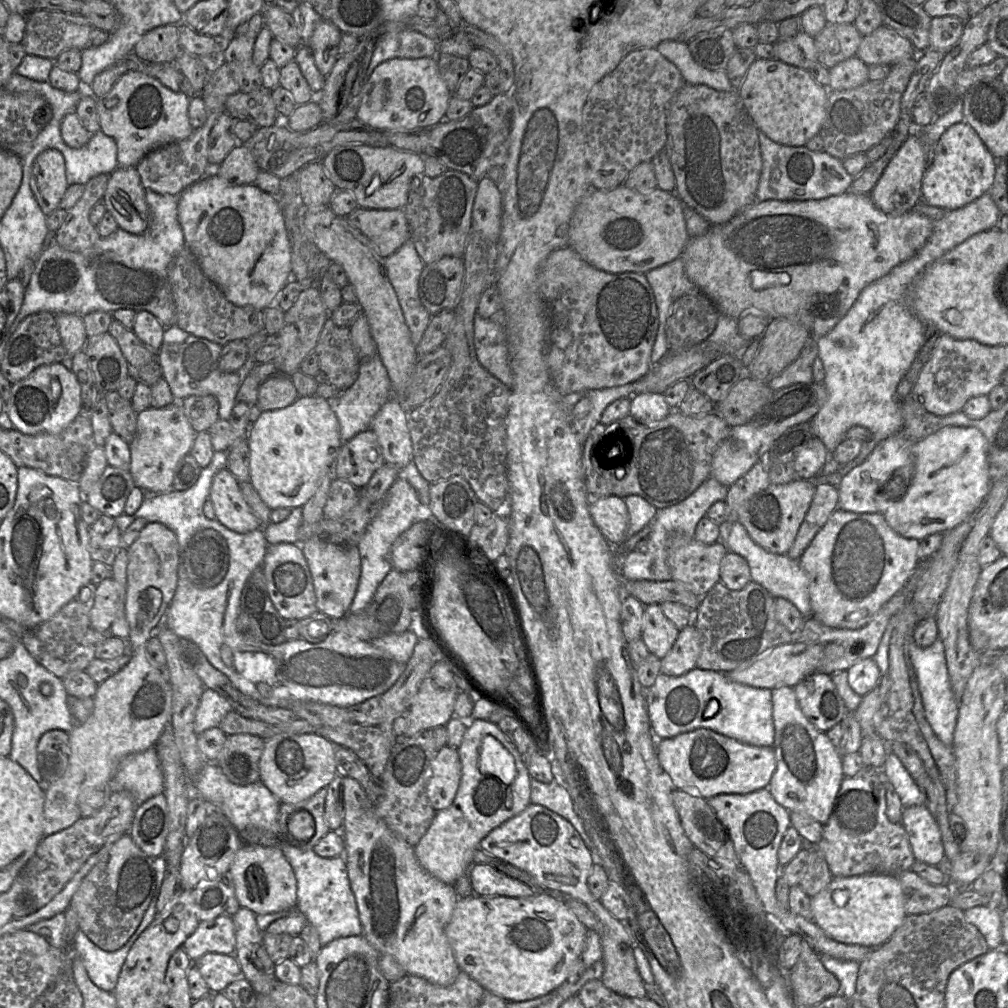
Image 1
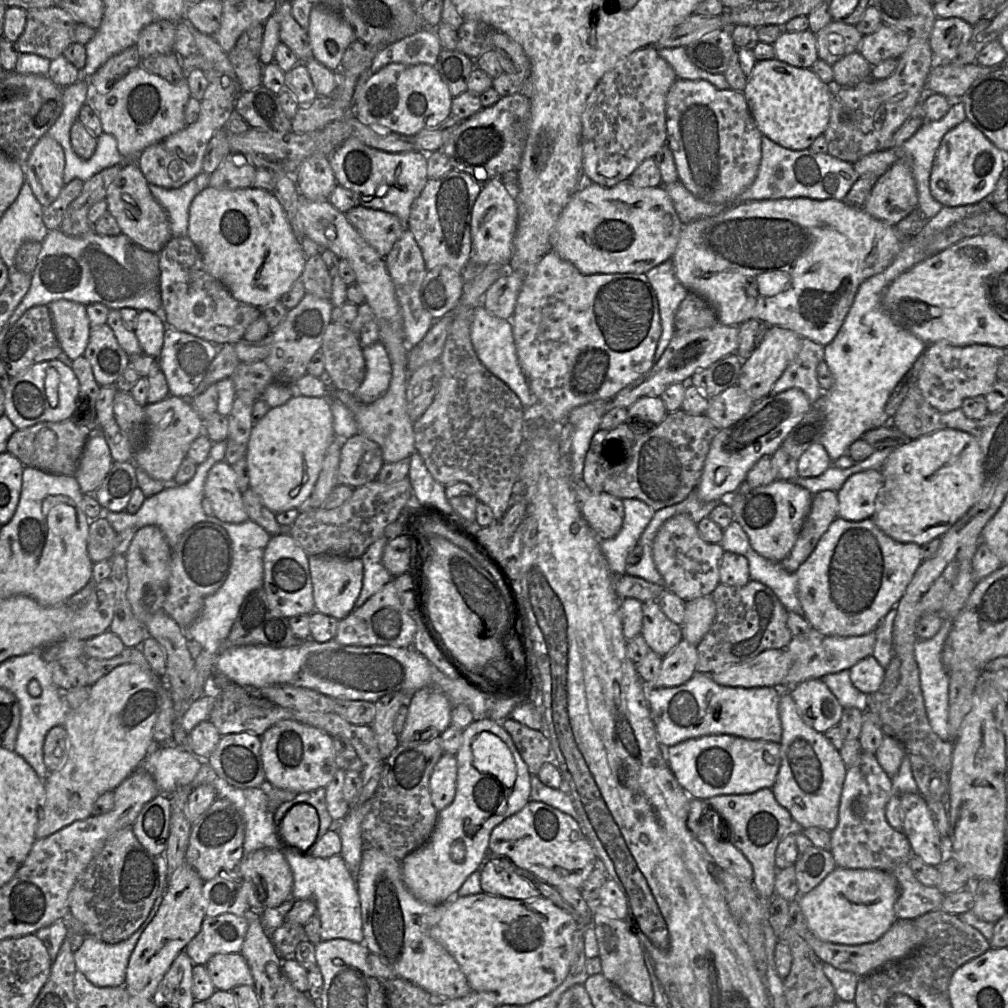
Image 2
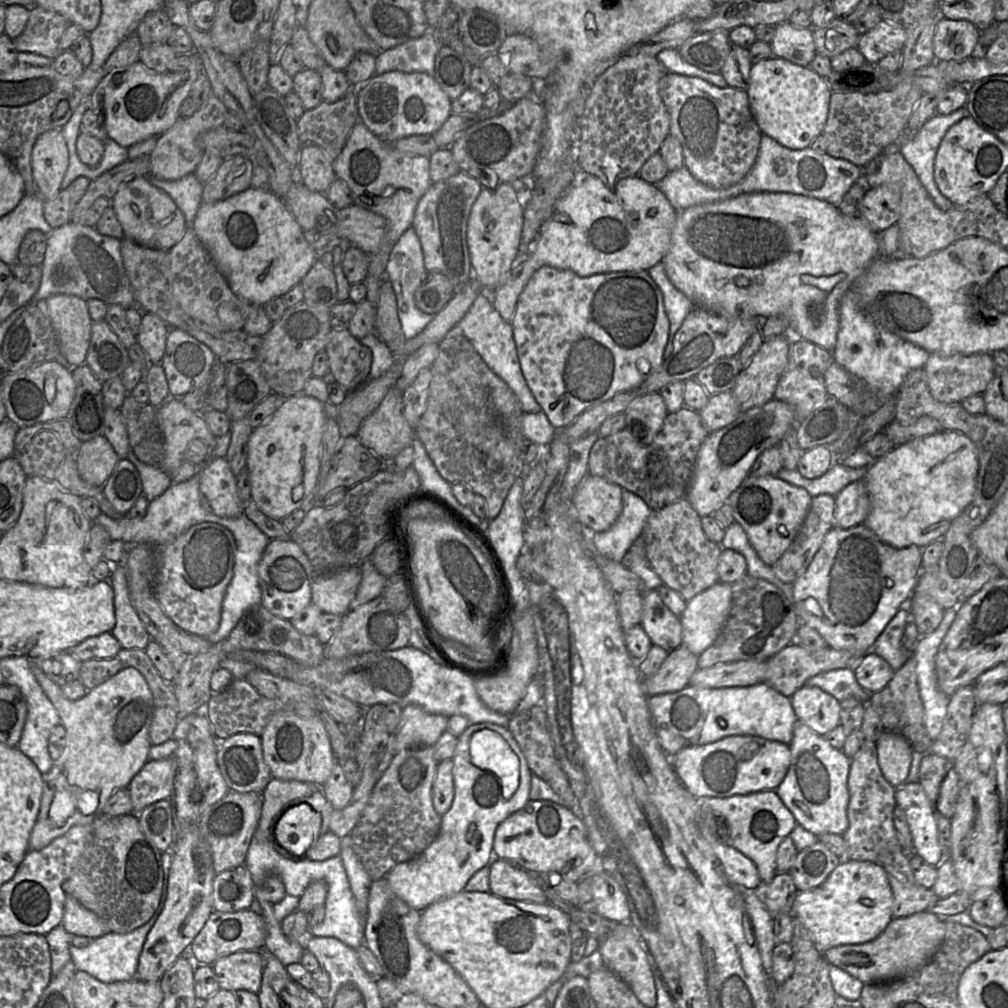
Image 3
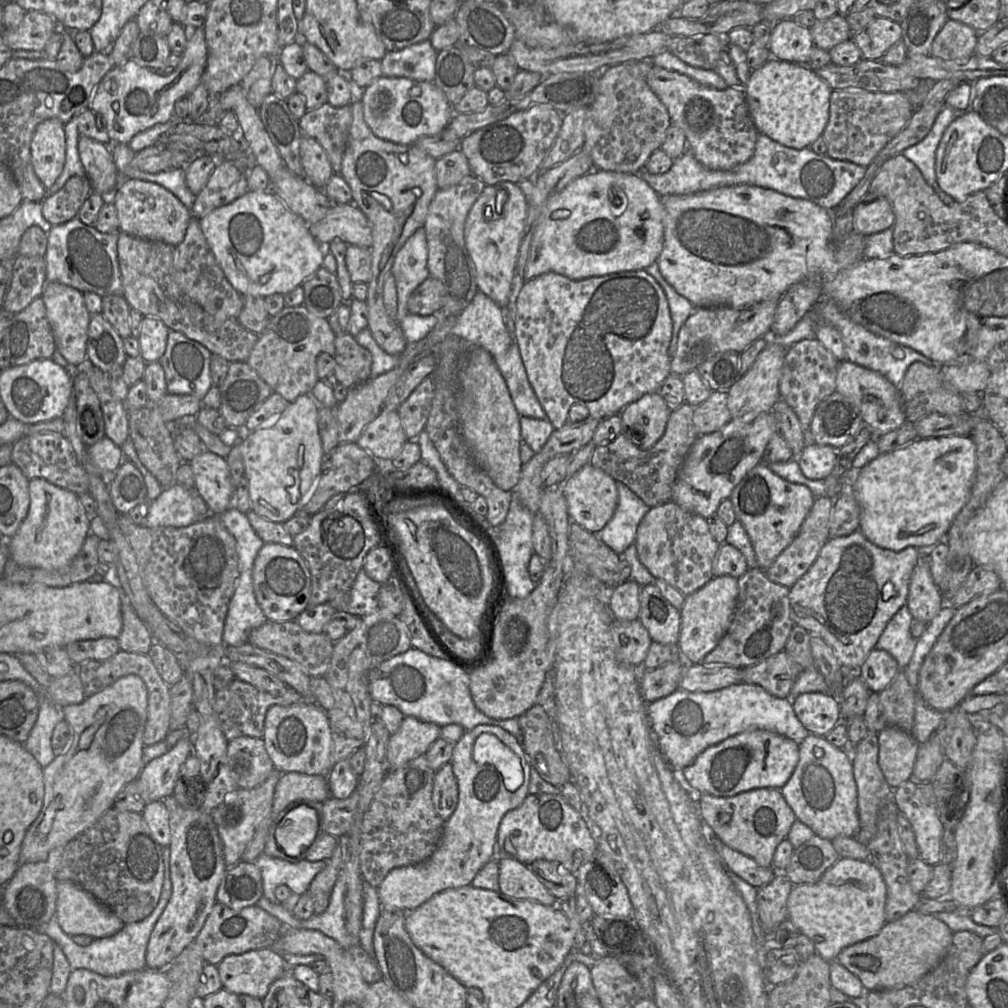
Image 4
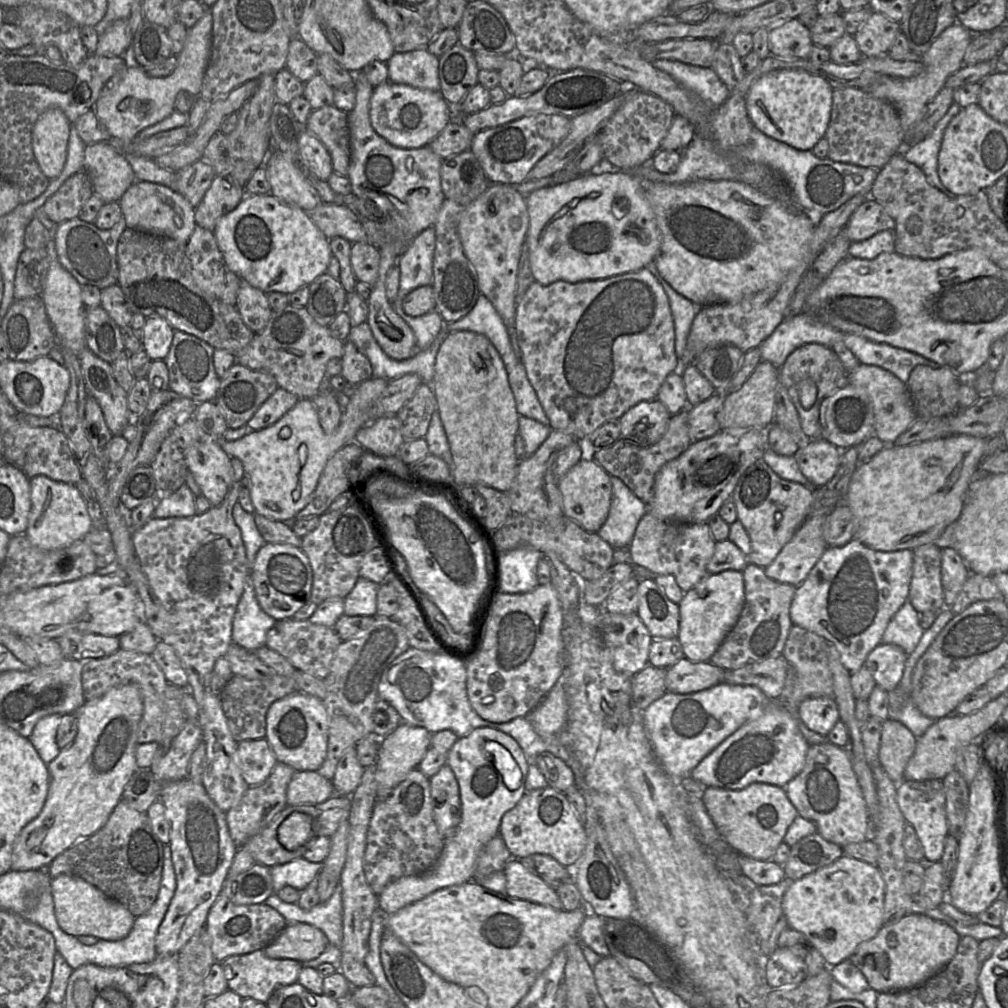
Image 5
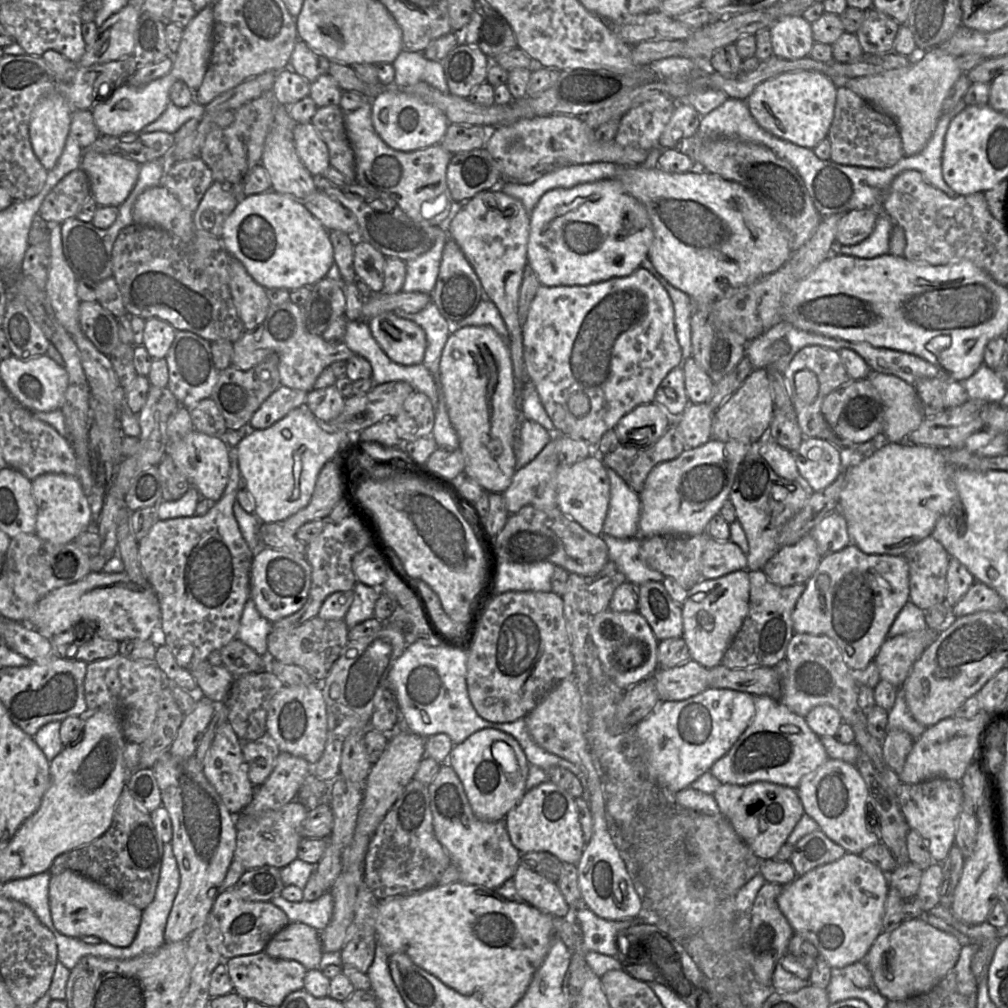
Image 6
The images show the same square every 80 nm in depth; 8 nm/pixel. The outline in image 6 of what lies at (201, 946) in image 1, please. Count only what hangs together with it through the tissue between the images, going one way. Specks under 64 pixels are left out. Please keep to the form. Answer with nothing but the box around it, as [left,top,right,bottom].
[211,888,290,961]

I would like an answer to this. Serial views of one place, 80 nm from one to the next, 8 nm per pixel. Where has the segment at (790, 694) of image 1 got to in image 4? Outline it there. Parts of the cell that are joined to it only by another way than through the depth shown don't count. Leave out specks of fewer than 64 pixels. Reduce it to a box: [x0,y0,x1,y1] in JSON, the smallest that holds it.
[780,733,859,841]

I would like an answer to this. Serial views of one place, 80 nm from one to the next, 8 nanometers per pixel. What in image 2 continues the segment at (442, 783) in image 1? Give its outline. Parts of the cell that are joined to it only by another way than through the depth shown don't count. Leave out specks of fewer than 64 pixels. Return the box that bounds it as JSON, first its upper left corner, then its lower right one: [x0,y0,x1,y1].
[430,753,457,812]

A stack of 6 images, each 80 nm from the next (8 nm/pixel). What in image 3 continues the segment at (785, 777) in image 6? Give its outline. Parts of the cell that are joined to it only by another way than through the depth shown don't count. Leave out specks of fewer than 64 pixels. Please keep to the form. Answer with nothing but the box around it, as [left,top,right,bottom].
[669,735,791,800]

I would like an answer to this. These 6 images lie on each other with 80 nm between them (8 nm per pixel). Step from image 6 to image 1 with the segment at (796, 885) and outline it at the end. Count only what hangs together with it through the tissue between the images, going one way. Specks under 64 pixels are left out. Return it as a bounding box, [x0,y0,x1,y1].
[811,874,907,948]

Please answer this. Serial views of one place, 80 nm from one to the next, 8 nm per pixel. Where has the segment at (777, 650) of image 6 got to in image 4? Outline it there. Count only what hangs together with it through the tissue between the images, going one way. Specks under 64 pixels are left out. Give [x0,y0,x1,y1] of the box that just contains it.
[703,568,795,667]

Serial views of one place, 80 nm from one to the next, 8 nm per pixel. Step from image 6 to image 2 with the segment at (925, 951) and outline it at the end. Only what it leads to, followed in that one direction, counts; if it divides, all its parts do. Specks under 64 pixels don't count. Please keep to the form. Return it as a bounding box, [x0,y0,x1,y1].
[804,919,925,976]

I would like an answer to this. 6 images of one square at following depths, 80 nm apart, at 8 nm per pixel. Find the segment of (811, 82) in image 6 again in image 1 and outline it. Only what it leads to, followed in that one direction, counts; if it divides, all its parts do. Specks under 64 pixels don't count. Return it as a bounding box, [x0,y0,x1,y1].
[738,58,829,146]

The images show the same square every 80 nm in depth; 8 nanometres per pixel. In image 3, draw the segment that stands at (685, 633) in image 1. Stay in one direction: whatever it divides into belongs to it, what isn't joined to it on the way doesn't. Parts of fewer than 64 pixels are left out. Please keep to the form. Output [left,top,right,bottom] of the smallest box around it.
[643,644,697,696]

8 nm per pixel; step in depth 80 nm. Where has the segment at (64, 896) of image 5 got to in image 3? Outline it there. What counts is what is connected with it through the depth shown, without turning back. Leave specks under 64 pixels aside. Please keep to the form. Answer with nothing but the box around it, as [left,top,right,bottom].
[61,895,110,939]

